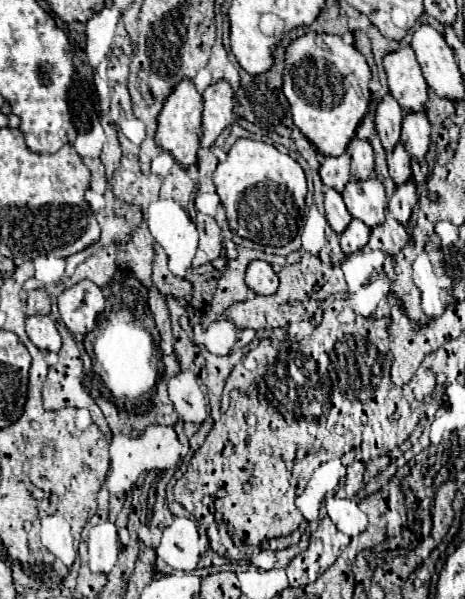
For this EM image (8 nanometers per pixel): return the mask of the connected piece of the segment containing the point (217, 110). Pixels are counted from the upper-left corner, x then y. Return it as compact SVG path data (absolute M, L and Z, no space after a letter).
M218 81L204 91L204 111L202 111L202 147L210 147L216 137L234 121L232 107L234 97L226 81Z

